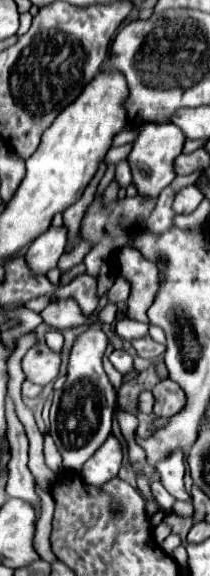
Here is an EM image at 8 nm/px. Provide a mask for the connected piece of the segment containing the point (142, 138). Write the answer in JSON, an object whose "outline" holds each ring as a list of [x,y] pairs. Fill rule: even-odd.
{"outline":[[[145,124],[139,128],[133,150],[129,154],[129,164],[133,168],[133,182],[137,184],[137,192],[143,196],[159,196],[159,192],[173,182],[175,174],[175,158],[183,152],[185,134],[175,124]]]}

